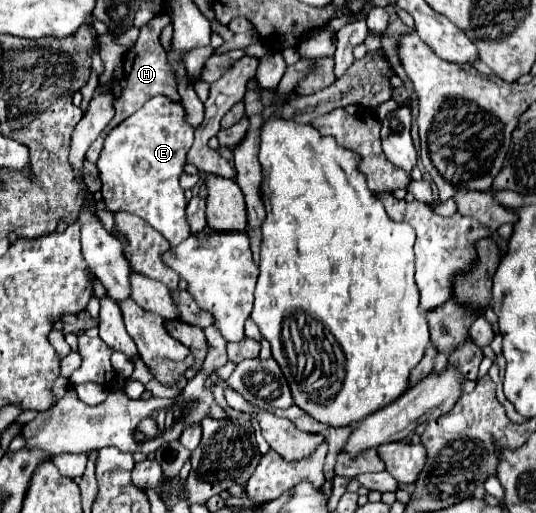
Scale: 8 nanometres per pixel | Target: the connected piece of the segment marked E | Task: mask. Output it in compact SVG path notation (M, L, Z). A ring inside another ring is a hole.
M153 96L151 100L147 100L141 110L137 110L133 116L129 116L119 126L115 126L105 138L105 146L97 160L97 168L99 168L99 178L103 182L101 194L107 204L107 210L111 212L125 210L141 216L155 230L159 230L171 246L177 246L181 240L191 236L193 232L185 222L187 202L179 186L179 176L183 174L183 166L185 166L185 154L191 144L193 144L193 126L187 122L185 106L181 102L173 102L163 96Z

